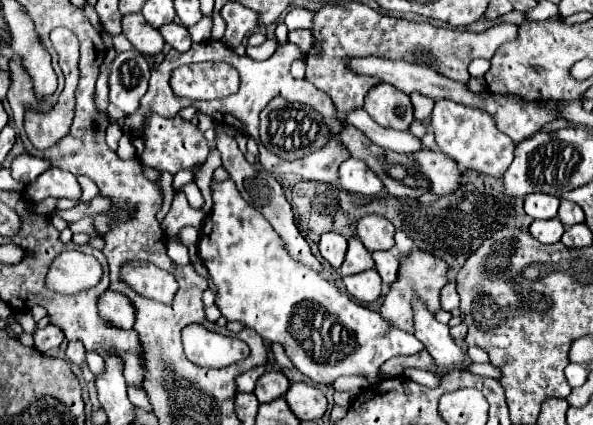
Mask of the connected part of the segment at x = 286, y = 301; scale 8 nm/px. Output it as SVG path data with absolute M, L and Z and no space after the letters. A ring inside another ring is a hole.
M231 179L215 183L211 189L213 209L203 221L197 249L201 263L207 267L215 285L215 305L227 321L239 321L245 327L255 329L265 341L283 345L293 365L315 383L333 383L341 375L363 375L365 379L375 381L379 367L387 359L397 355L413 355L423 349L423 343L415 335L385 323L377 311L355 303L321 273L297 263L285 251L285 243L281 245L281 237L273 231L271 223L239 195Z

